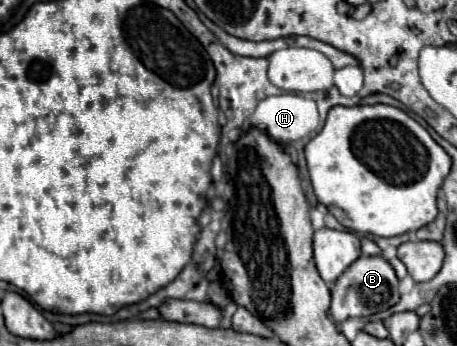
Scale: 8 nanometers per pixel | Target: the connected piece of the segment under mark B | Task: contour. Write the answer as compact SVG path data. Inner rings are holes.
M361 256L361 260L355 260L341 274L341 280L337 280L337 284L331 286L329 316L335 322L343 322L347 318L367 318L375 312L387 310L389 306L399 302L397 286L399 280L393 272L393 266L383 256Z

